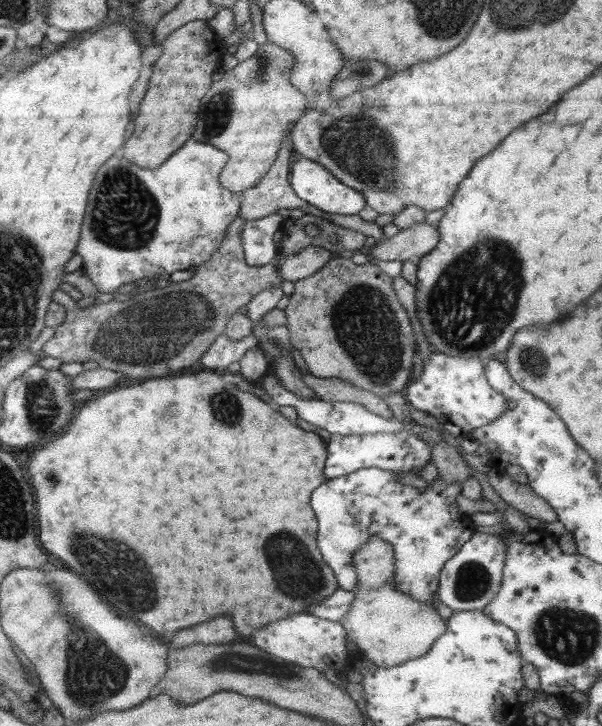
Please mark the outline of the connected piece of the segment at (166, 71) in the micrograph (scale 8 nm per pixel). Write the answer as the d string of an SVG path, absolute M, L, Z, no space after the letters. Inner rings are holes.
M190 21L184 26L174 30L162 42L162 56L156 60L154 72L149 81L148 90L139 108L136 120L136 129L140 138L130 138L124 144L124 158L132 160L134 164L142 168L158 168L163 164L168 156L174 154L195 131L198 122L198 113L202 98L211 88L212 75L223 66L223 56L227 54L224 38L215 34L207 21Z

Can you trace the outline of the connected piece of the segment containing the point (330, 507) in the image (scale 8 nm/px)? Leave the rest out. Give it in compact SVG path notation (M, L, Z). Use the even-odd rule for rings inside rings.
M376 467L360 468L350 474L327 479L312 492L312 508L318 520L318 548L324 562L328 563L328 568L337 578L339 587L353 593L359 587L359 576L356 575L353 563L354 552L370 541L370 537L378 537L393 546L395 586L420 602L432 604L432 595L438 590L439 576L444 563L450 560L465 542L470 541L476 532L476 526L456 507L456 498L460 493L460 483L447 483L440 476L436 476L424 492L420 492L409 484L397 481L387 470Z

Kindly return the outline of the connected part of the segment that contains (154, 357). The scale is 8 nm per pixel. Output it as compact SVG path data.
M237 230L225 234L222 244L204 264L196 266L196 274L187 281L152 285L149 291L133 296L127 301L116 298L104 304L80 308L77 300L72 299L62 289L55 290L53 301L63 305L65 319L54 328L52 338L45 342L40 354L57 358L62 363L88 361L98 362L100 367L121 372L128 378L162 378L176 374L183 368L192 366L201 360L216 337L225 332L231 315L238 313L242 306L247 306L256 294L273 286L280 286L281 277L277 260L268 265L248 266L242 246L241 234Z

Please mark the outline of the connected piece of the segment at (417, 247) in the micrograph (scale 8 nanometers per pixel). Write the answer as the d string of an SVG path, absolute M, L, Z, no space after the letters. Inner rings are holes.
M426 222L412 224L410 228L400 229L391 238L384 238L372 247L369 256L377 260L411 260L414 264L428 254L440 240L436 226Z

